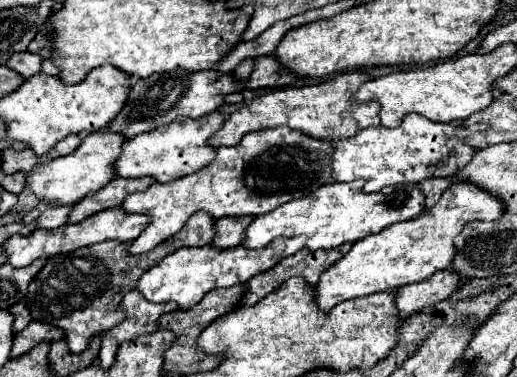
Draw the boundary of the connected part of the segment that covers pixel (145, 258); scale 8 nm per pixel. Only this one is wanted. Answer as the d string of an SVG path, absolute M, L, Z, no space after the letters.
M198 211L186 221L186 225L176 235L172 235L170 239L166 239L164 243L160 243L144 255L130 255L126 251L128 245L116 241L104 241L90 247L82 247L70 255L56 255L28 285L26 299L30 315L36 321L60 327L64 331L64 341L68 343L70 353L82 353L96 333L108 331L120 321L124 321L126 315L118 313L118 303L122 301L122 295L136 285L144 271L148 271L160 259L182 247L204 247L212 241L212 237L212 217L204 211Z

